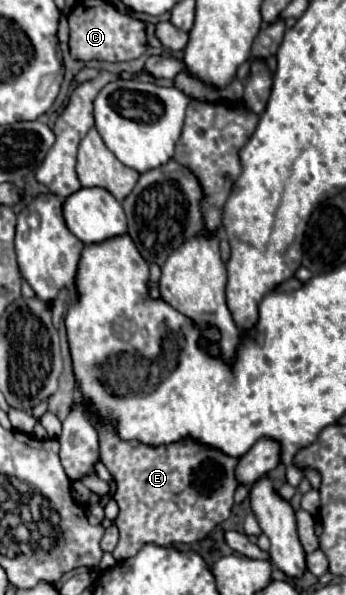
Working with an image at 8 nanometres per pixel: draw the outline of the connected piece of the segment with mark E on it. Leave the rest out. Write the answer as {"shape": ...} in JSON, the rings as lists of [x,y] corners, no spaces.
{"shape":[[[89,403],[83,415],[99,435],[99,457],[115,481],[113,499],[119,505],[119,515],[115,519],[119,527],[119,543],[113,551],[115,561],[135,557],[147,543],[157,547],[191,545],[229,519],[233,493],[239,487],[235,475],[237,457],[225,455],[221,449],[191,437],[157,447],[139,441],[125,443],[115,431],[117,423],[91,411]]]}

